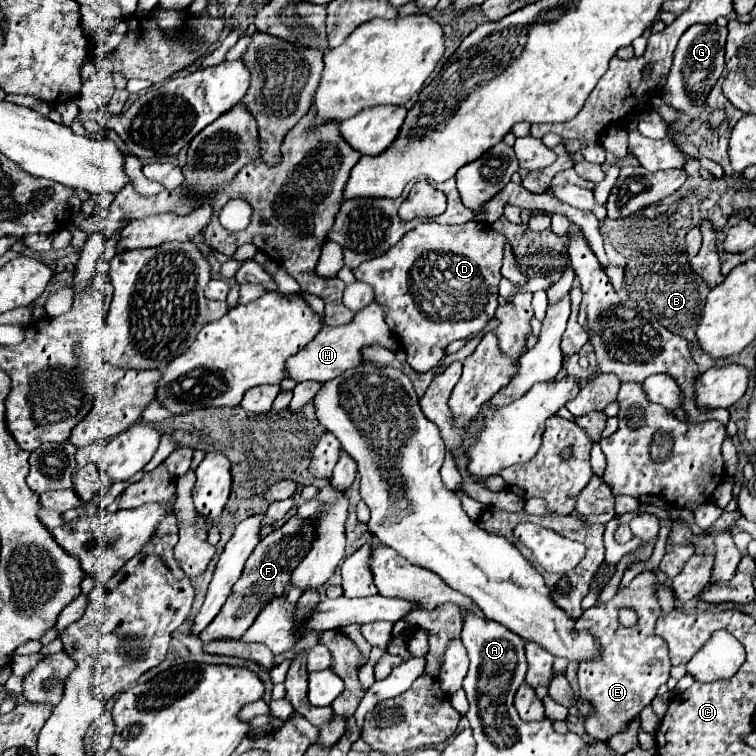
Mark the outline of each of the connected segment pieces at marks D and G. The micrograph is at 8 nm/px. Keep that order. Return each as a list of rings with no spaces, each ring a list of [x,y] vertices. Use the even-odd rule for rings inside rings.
[[[437,222],[419,224],[411,232],[399,240],[395,248],[387,254],[363,262],[355,268],[355,278],[373,286],[375,302],[383,306],[387,314],[387,324],[393,336],[399,340],[401,348],[407,352],[407,364],[415,372],[429,372],[439,366],[447,346],[453,340],[465,340],[477,334],[487,326],[487,322],[495,316],[497,296],[499,296],[499,280],[501,280],[501,260],[503,246],[507,238],[497,234],[485,222],[467,222],[461,226],[441,226]]]
[[[695,24],[681,36],[675,48],[669,80],[661,92],[661,98],[667,106],[677,108],[689,114],[691,118],[697,118],[705,110],[705,98],[725,68],[723,60],[725,38],[727,38],[727,28],[719,28],[717,24]]]

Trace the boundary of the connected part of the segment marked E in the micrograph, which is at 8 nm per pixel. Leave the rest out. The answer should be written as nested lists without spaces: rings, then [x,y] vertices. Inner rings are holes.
[[[641,572],[627,586],[619,588],[609,602],[585,610],[577,620],[575,628],[589,630],[603,648],[603,656],[599,660],[579,664],[579,696],[595,710],[583,720],[583,728],[591,738],[607,742],[611,736],[623,732],[627,724],[635,720],[647,704],[651,704],[659,686],[667,684],[671,662],[665,640],[655,636],[655,620],[659,614],[661,608],[655,596],[655,576],[651,572]],[[623,606],[637,612],[639,622],[635,628],[623,628],[617,622],[617,612]]]

